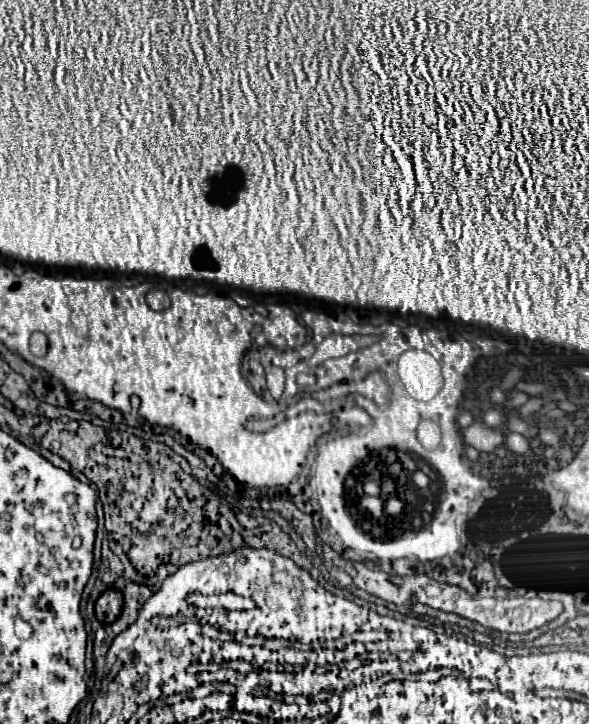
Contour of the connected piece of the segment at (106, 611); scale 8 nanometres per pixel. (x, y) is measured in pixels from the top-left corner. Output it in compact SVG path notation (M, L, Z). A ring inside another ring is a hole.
M110 588L96 602L96 618L102 624L112 624L122 612L122 592Z

